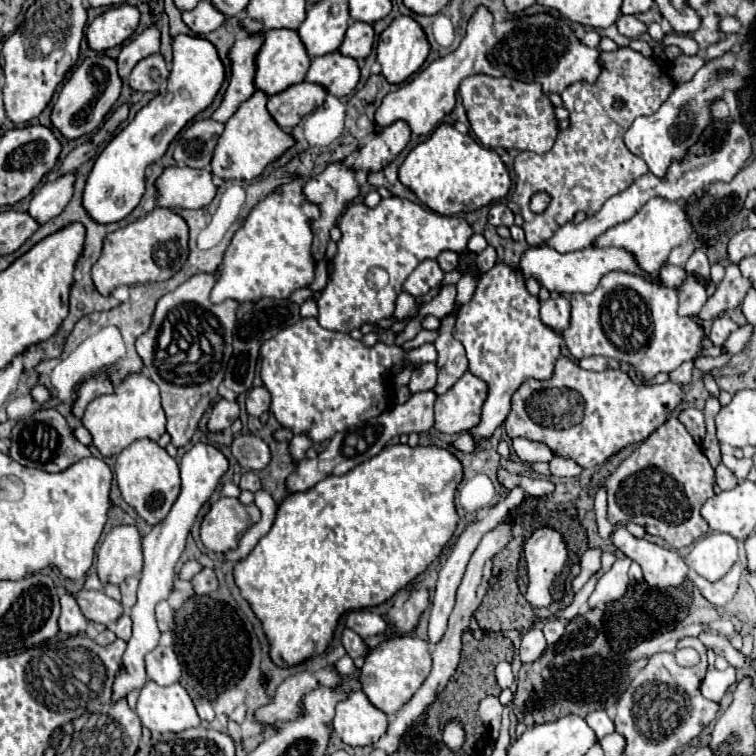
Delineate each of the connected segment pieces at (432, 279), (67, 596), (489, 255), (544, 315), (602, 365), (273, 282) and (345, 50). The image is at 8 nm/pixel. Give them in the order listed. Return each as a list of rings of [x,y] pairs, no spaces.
[[[424,260],[416,266],[416,270],[404,282],[404,292],[412,294],[412,296],[422,296],[430,288],[438,286],[442,278],[444,278],[444,272],[438,266],[438,262],[436,260]]]
[[[62,592],[60,596],[60,604],[62,604],[62,614],[60,614],[60,630],[70,634],[70,636],[76,636],[76,634],[84,634],[86,626],[88,626],[88,620],[86,616],[82,614],[74,594],[70,592]]]
[[[488,246],[484,252],[478,254],[476,262],[478,262],[480,272],[488,272],[488,270],[494,266],[494,262],[496,262],[496,250],[494,250],[492,246]]]
[[[558,296],[558,298],[550,298],[550,300],[542,302],[540,318],[546,326],[554,328],[556,332],[564,332],[570,324],[570,302],[568,302],[568,298]]]
[[[590,356],[590,358],[582,358],[578,360],[578,364],[584,368],[584,370],[606,370],[606,368],[620,368],[620,362],[612,360],[612,358],[604,358],[604,356]]]
[[[290,176],[290,180],[266,198],[262,198],[248,214],[240,230],[232,236],[218,268],[218,280],[212,288],[210,300],[220,304],[233,299],[240,304],[258,302],[262,298],[288,298],[294,290],[312,284],[316,260],[312,258],[312,220],[320,216],[318,204],[304,196],[304,176]]]
[[[352,22],[350,28],[346,30],[344,42],[338,48],[344,56],[350,56],[354,60],[362,60],[370,54],[374,44],[374,30],[366,22]]]

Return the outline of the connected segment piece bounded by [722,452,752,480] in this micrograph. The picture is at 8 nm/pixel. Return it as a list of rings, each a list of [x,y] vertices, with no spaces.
[[[724,452],[724,454],[722,454],[722,464],[728,466],[728,468],[736,474],[736,478],[744,480],[744,478],[748,476],[750,468],[752,468],[752,458],[736,458],[736,456]]]

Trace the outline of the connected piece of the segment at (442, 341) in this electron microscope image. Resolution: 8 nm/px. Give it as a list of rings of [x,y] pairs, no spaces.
[[[446,316],[442,318],[442,326],[438,330],[436,348],[438,348],[438,384],[434,388],[436,394],[444,394],[448,388],[454,386],[454,382],[466,372],[468,362],[464,362],[464,348],[462,344],[452,336],[454,318]]]

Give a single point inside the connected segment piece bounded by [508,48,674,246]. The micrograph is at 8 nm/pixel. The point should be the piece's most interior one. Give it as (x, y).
(589, 162)

